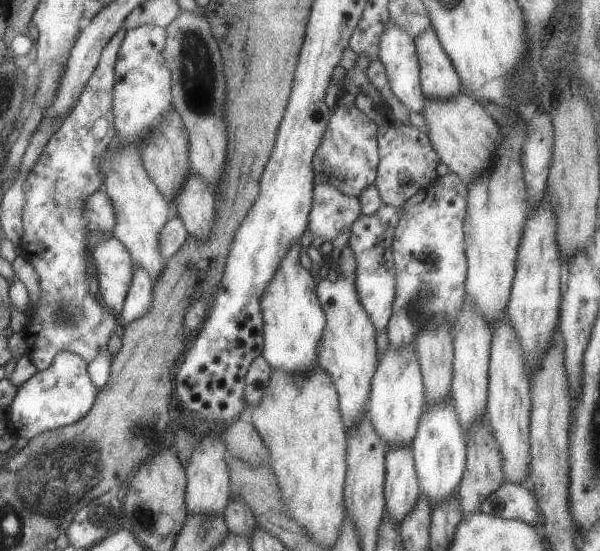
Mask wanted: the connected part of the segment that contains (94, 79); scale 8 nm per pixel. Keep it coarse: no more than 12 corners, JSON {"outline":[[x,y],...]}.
{"outline":[[121,25],[23,183],[41,289],[20,336],[107,383],[119,329],[89,291],[81,205],[103,181]]}

